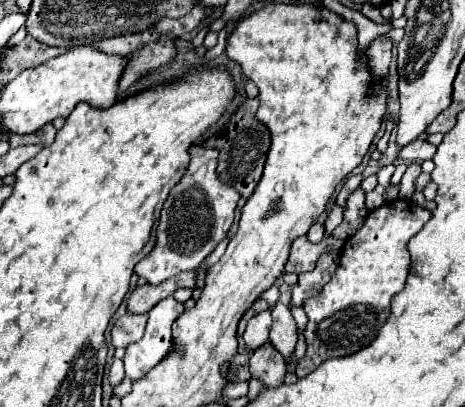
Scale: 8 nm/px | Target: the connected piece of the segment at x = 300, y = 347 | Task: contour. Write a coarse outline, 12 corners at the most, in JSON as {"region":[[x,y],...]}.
{"region":[[298,330],[295,351],[287,365],[288,372],[295,372],[298,361],[306,353],[305,338]]}

